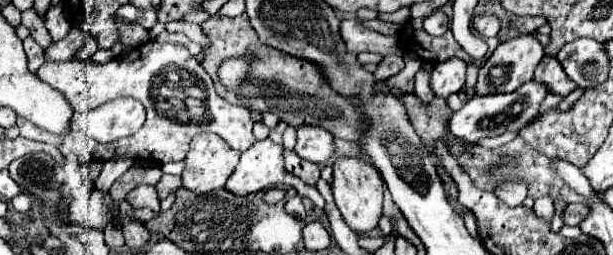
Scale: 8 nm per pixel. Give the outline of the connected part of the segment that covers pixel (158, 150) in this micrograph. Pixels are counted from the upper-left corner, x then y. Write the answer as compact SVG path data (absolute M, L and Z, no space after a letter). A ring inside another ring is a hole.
M147 42L143 46L133 48L127 54L109 60L107 64L97 64L91 60L77 60L77 58L69 58L65 62L45 62L45 66L41 66L39 70L39 78L49 86L53 86L55 90L63 92L65 98L71 102L75 110L71 118L71 130L65 138L55 138L55 134L49 134L33 126L31 122L17 118L21 136L29 140L53 144L61 150L61 154L67 160L75 160L79 164L87 164L95 160L111 160L123 154L129 154L131 158L137 160L153 160L157 164L179 162L185 160L189 152L189 142L195 134L199 134L199 130L219 134L229 146L233 146L239 152L247 150L257 141L251 132L253 120L249 110L243 106L229 104L221 96L217 96L211 76L203 70L197 58L191 56L189 50L181 44ZM117 96L131 96L139 100L147 110L147 120L137 134L119 138L111 144L101 144L91 136L87 136L83 121L89 110Z

